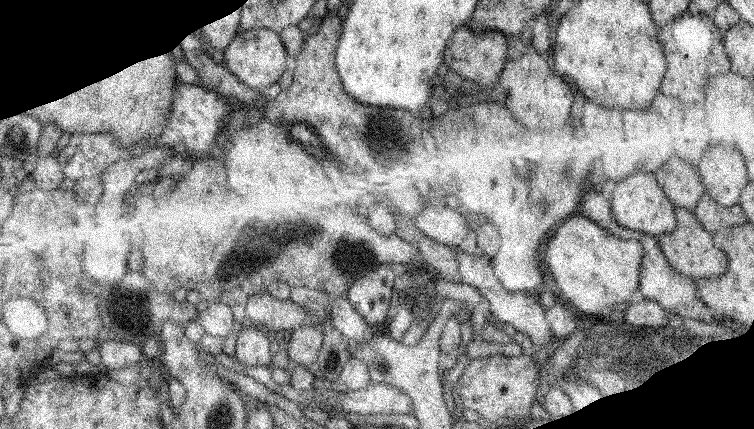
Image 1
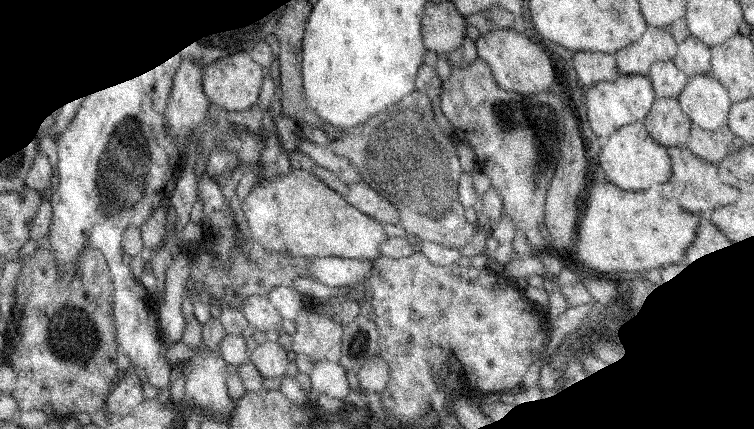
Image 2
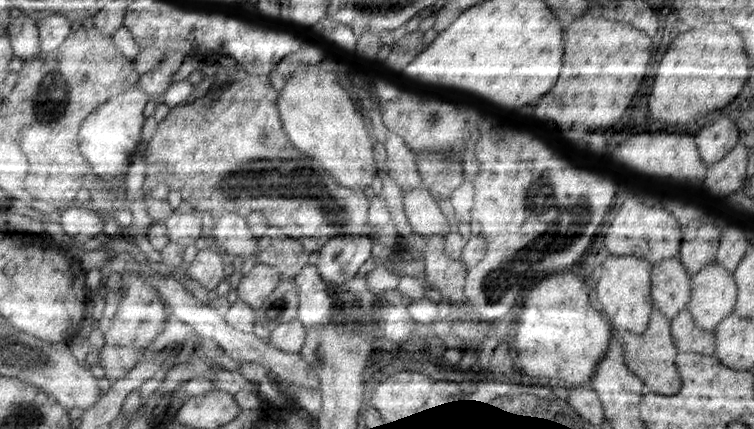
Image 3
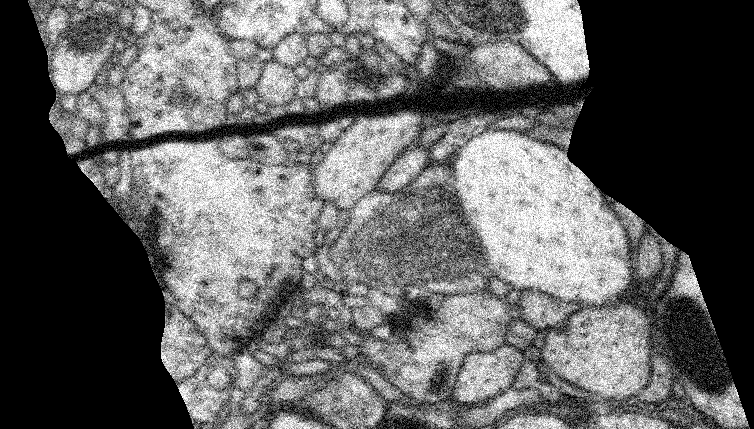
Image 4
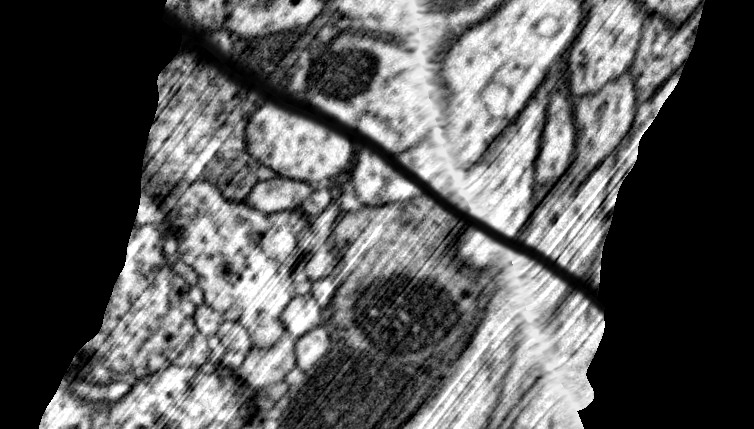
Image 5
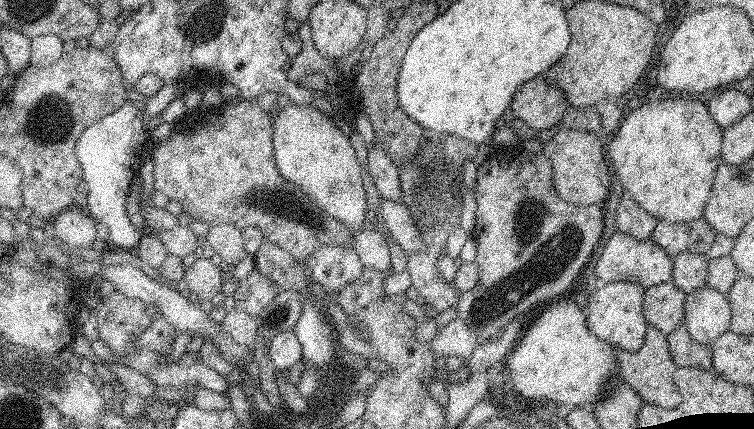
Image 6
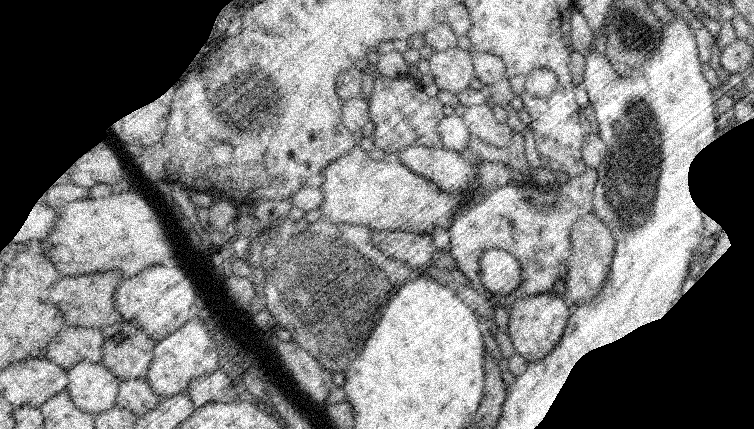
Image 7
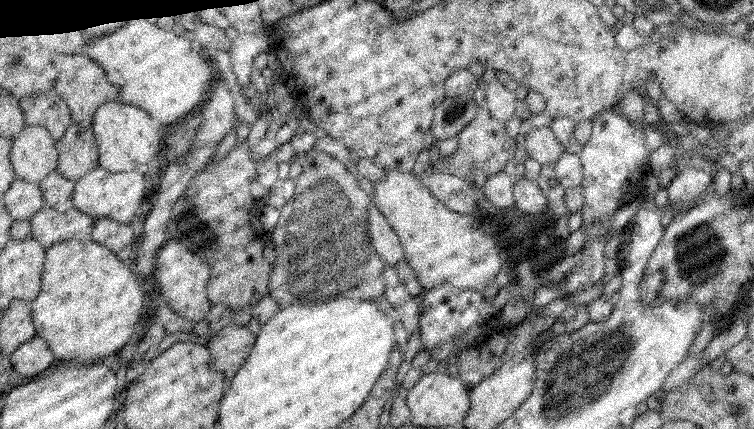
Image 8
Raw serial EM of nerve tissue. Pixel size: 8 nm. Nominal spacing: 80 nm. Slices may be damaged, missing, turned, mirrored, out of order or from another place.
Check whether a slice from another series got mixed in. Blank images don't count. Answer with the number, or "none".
5

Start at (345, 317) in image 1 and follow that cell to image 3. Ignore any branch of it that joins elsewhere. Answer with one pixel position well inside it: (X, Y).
(315, 311)

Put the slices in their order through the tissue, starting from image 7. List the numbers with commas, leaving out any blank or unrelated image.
7, 4, 8, 2, 6, 3, 1

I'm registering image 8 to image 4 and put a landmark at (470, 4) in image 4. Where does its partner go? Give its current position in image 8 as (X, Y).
(583, 359)

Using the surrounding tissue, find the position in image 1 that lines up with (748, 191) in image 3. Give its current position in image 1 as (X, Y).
(697, 5)

